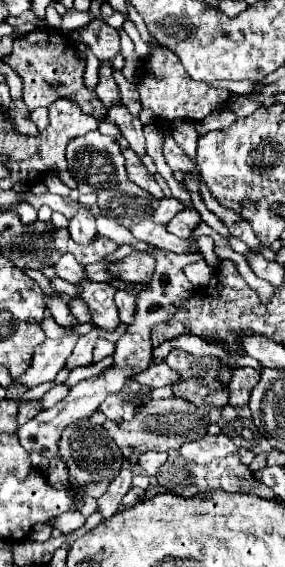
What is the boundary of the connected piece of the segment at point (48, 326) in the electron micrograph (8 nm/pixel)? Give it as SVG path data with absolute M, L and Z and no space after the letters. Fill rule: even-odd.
M52 317L44 318L41 327L45 332L46 337L50 339L58 340L68 334L66 329L58 325Z

